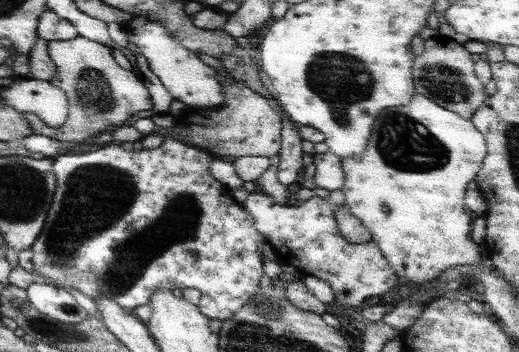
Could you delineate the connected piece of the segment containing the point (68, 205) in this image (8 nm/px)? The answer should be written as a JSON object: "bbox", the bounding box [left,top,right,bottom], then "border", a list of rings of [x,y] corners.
{"bbox":[30,138,267,322],"border":[[[167,138],[157,150],[141,149],[134,151],[131,148],[123,149],[121,146],[105,146],[105,148],[93,150],[93,152],[85,152],[85,154],[73,154],[73,156],[59,154],[59,158],[55,156],[52,158],[52,168],[57,188],[48,208],[43,230],[41,230],[38,239],[30,248],[33,270],[36,274],[43,275],[43,278],[46,278],[49,284],[55,284],[55,286],[63,288],[75,288],[75,290],[83,292],[92,299],[97,297],[110,298],[121,308],[132,312],[137,306],[148,304],[154,292],[160,290],[160,288],[165,290],[194,288],[201,292],[200,301],[196,304],[201,314],[211,319],[218,319],[221,322],[228,320],[260,288],[259,278],[261,278],[263,262],[266,259],[262,255],[262,248],[267,240],[257,232],[258,228],[253,222],[252,215],[243,208],[242,203],[237,203],[232,198],[229,188],[209,175],[209,163],[215,158],[217,157],[213,154],[205,154],[205,152],[195,150],[191,146],[185,146],[183,142],[173,140],[173,138]]]}

